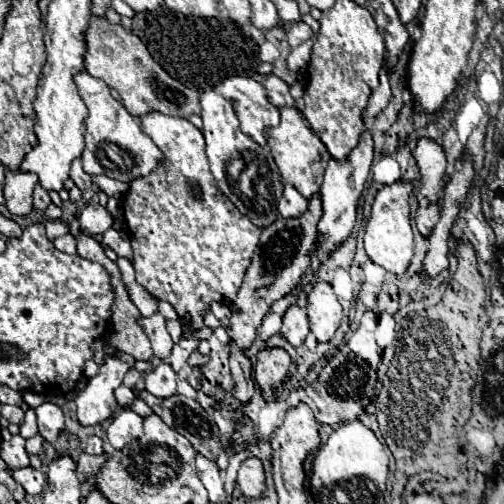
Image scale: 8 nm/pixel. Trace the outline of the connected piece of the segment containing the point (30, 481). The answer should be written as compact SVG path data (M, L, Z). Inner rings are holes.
M32 466L26 468L16 468L12 470L12 478L28 492L28 494L40 494L42 492L42 482L46 480L44 474Z

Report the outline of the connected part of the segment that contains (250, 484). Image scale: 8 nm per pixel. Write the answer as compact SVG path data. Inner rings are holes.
M248 458L238 470L238 488L246 498L256 498L264 490L264 468L258 458Z

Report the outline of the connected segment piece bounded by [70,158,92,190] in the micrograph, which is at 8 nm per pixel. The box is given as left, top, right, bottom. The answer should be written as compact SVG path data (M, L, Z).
M74 160L72 162L72 170L70 170L70 178L74 180L74 184L80 188L80 190L86 190L92 186L92 178L82 170L82 160Z

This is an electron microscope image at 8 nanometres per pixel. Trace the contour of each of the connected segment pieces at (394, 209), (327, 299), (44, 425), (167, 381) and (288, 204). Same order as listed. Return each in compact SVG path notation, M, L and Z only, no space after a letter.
M394 182L390 186L384 186L378 190L370 218L366 222L366 234L364 234L364 248L368 258L382 266L388 272L404 274L412 256L414 256L414 240L412 240L412 226L410 226L410 206L408 196L412 192L412 186L406 182Z
M316 282L308 292L306 314L310 330L320 342L328 342L342 320L342 306L328 282Z
M44 402L36 408L36 416L38 416L40 436L46 442L54 442L58 438L60 430L64 428L64 414L62 414L60 406L56 406L52 402Z
M160 362L150 372L146 372L144 380L146 380L146 390L158 398L168 398L176 394L176 372L166 362Z
M284 184L284 194L278 200L278 212L284 218L292 218L292 216L300 216L308 206L308 200L292 186L292 184Z

